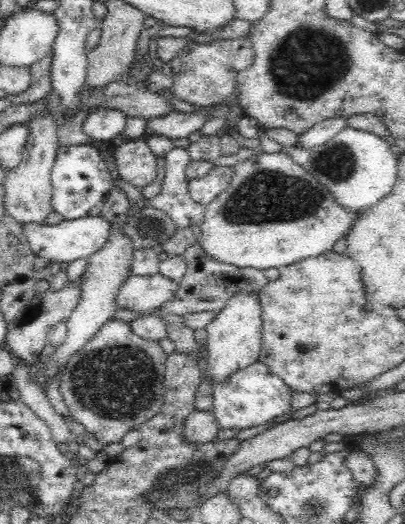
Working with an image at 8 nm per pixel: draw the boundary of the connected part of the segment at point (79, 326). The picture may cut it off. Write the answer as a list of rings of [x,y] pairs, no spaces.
[[[120,224],[112,225],[111,237],[101,251],[95,252],[86,263],[84,272],[84,285],[82,285],[82,301],[78,303],[78,307],[72,311],[72,315],[66,323],[67,336],[62,343],[45,354],[46,360],[50,362],[49,375],[53,378],[56,373],[56,364],[66,363],[66,359],[70,357],[76,350],[86,345],[90,338],[94,337],[98,328],[104,325],[108,320],[112,319],[114,313],[118,310],[113,306],[115,293],[117,289],[130,277],[130,264],[134,255],[134,248],[128,242],[128,239],[122,236]]]

